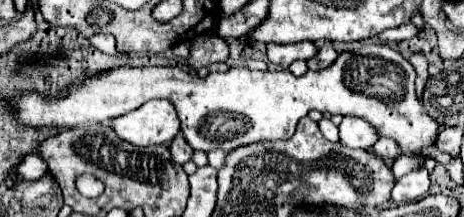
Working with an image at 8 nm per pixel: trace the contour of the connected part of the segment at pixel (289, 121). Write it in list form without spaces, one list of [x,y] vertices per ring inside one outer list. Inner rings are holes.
[[[373,43],[363,45],[363,47],[355,49],[355,51],[345,51],[345,53],[341,53],[341,55],[335,59],[333,65],[329,65],[329,67],[325,67],[325,69],[321,69],[321,71],[307,71],[307,73],[301,75],[301,77],[295,77],[291,71],[251,71],[251,69],[247,69],[247,67],[233,67],[233,69],[229,69],[229,71],[225,71],[225,73],[209,73],[207,77],[199,77],[199,75],[195,75],[195,73],[187,73],[187,71],[177,69],[177,67],[175,67],[175,69],[171,69],[171,67],[119,67],[119,69],[111,69],[111,71],[107,71],[107,73],[101,73],[101,75],[97,75],[97,77],[85,77],[83,81],[71,83],[69,95],[67,95],[67,97],[61,97],[61,99],[41,97],[41,95],[35,93],[35,91],[31,91],[29,95],[23,95],[23,97],[19,99],[19,103],[17,103],[17,119],[19,119],[19,123],[33,125],[33,127],[41,127],[41,125],[77,127],[77,125],[85,125],[87,121],[91,121],[91,123],[111,121],[113,117],[125,115],[125,113],[129,113],[129,111],[141,107],[141,105],[143,105],[145,101],[149,101],[149,99],[167,99],[167,101],[171,101],[173,107],[177,109],[177,117],[179,117],[179,121],[181,121],[181,133],[183,133],[183,137],[187,139],[187,143],[189,143],[193,149],[199,149],[199,151],[205,151],[205,153],[211,151],[211,149],[229,151],[229,149],[237,149],[237,145],[247,145],[247,143],[253,143],[253,141],[279,141],[279,139],[289,139],[289,137],[293,135],[295,127],[297,127],[297,121],[299,121],[301,117],[305,117],[311,109],[317,109],[317,111],[321,111],[321,113],[327,111],[327,113],[331,113],[331,115],[335,115],[335,113],[339,113],[339,115],[357,115],[357,117],[361,117],[361,119],[367,119],[367,121],[377,129],[379,135],[385,135],[385,137],[395,139],[395,141],[399,143],[399,147],[403,149],[403,155],[395,159],[393,169],[391,169],[393,175],[395,175],[395,179],[401,179],[405,173],[409,173],[409,171],[413,171],[413,169],[417,169],[419,165],[425,163],[425,157],[417,157],[415,151],[421,151],[423,147],[433,145],[433,143],[435,143],[435,137],[437,137],[437,129],[439,129],[439,125],[423,111],[421,101],[417,101],[417,95],[415,95],[415,69],[413,69],[413,65],[411,65],[399,51],[389,49],[387,45],[373,45]]]

